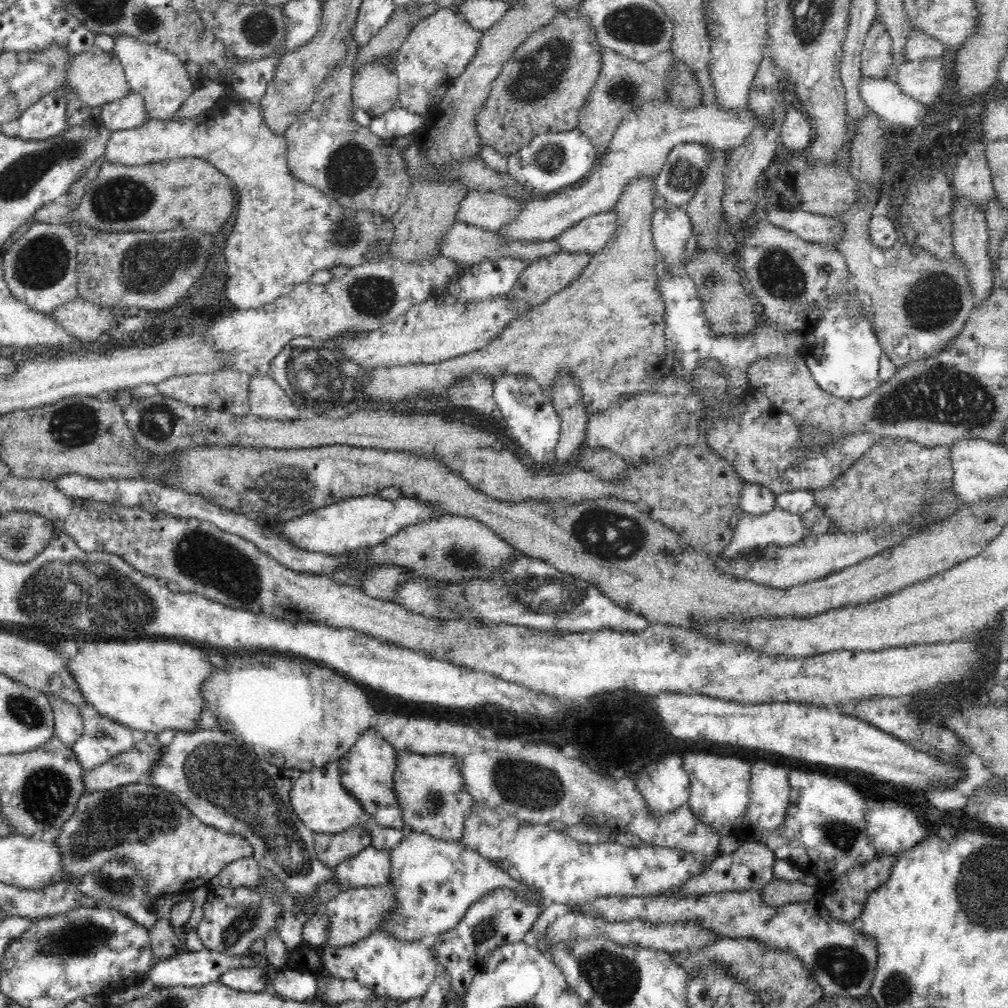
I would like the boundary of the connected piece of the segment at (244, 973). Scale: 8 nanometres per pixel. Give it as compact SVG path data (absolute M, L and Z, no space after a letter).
M240 967L226 969L218 978L220 984L228 988L234 988L242 992L260 992L266 988L268 982L268 968L258 969L257 967Z

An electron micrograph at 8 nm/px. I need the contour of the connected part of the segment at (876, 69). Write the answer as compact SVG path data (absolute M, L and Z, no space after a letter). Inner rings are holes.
M877 18L873 21L864 39L861 50L861 74L868 78L892 77L890 72L892 66L891 38L884 23Z

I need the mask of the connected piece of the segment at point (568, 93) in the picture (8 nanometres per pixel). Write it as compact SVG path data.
M580 6L565 8L548 24L536 29L504 63L504 68L492 83L492 90L480 114L476 116L476 128L481 144L490 145L496 152L509 156L527 145L534 136L546 132L566 132L578 127L580 110L587 104L594 90L600 68L602 47L586 17L580 15Z

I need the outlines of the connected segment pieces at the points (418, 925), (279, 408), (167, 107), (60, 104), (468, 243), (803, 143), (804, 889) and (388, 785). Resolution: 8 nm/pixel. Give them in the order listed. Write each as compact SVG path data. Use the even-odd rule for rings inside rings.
M407 831L400 844L392 849L389 885L395 896L396 912L373 932L390 933L398 940L414 941L426 934L442 934L454 929L479 898L498 887L514 889L528 899L538 897L542 906L550 903L541 890L512 880L492 861L481 858L461 841L438 840L425 832Z
M270 375L254 376L250 380L249 406L251 413L274 420L298 419L301 412Z
M116 34L113 38L113 53L123 66L133 95L144 98L147 116L150 119L170 120L195 92L195 76L188 74L188 68L175 54L162 50L157 45L138 42L128 34Z
M56 89L44 94L40 104L28 107L18 118L18 137L24 140L46 140L68 128L66 122L67 93Z
M460 221L452 224L452 228L444 234L442 246L440 246L440 253L446 258L468 265L482 262L482 260L494 260L494 258L519 258L524 262L533 263L540 258L549 258L552 254L558 254L561 251L556 239L524 243L516 239L504 239L497 232L490 232Z
M789 106L786 120L780 131L780 140L790 151L804 153L814 139L814 128L808 114L802 109Z
M772 879L761 888L761 897L766 906L780 906L792 901L807 901L816 896L817 887L803 881L788 882Z
M373 725L360 736L360 740L338 760L341 780L344 787L371 814L371 823L382 827L405 829L402 808L395 790L396 749L373 728Z

